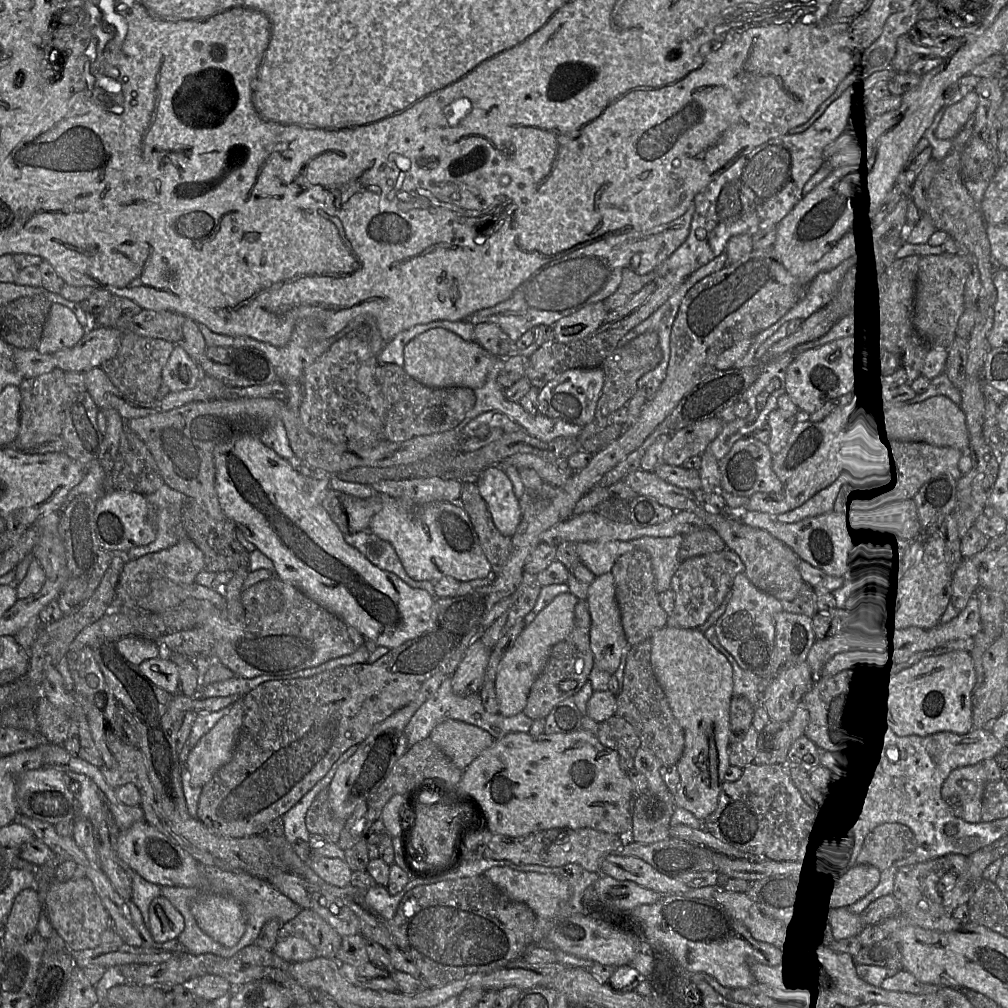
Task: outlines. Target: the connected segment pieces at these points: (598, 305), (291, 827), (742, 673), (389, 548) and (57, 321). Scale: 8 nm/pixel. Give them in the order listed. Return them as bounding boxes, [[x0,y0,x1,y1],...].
[[552,301,608,344],[282,745,358,844],[703,626,763,706],[344,528,435,596],[37,303,86,354]]

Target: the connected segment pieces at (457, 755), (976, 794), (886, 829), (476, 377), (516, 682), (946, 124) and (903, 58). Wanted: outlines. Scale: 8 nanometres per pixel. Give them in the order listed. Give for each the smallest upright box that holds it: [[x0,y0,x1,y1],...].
[[429,719,495,770],[940,763,987,823],[858,823,916,871],[403,328,504,390],[494,593,579,717],[935,92,978,139],[892,28,960,73]]

